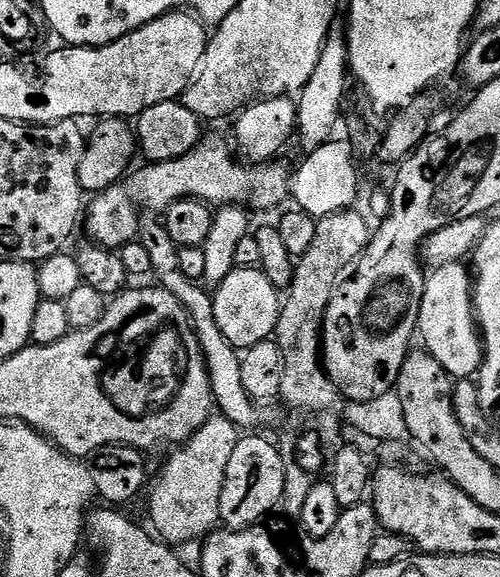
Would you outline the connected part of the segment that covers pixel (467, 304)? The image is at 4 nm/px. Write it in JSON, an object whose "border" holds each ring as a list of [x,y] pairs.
{"border":[[[464,264],[439,267],[426,276],[419,303],[417,333],[419,341],[421,337],[425,344],[422,345],[424,352],[434,357],[450,378],[469,379],[481,368],[483,342],[473,312],[473,281]]]}

